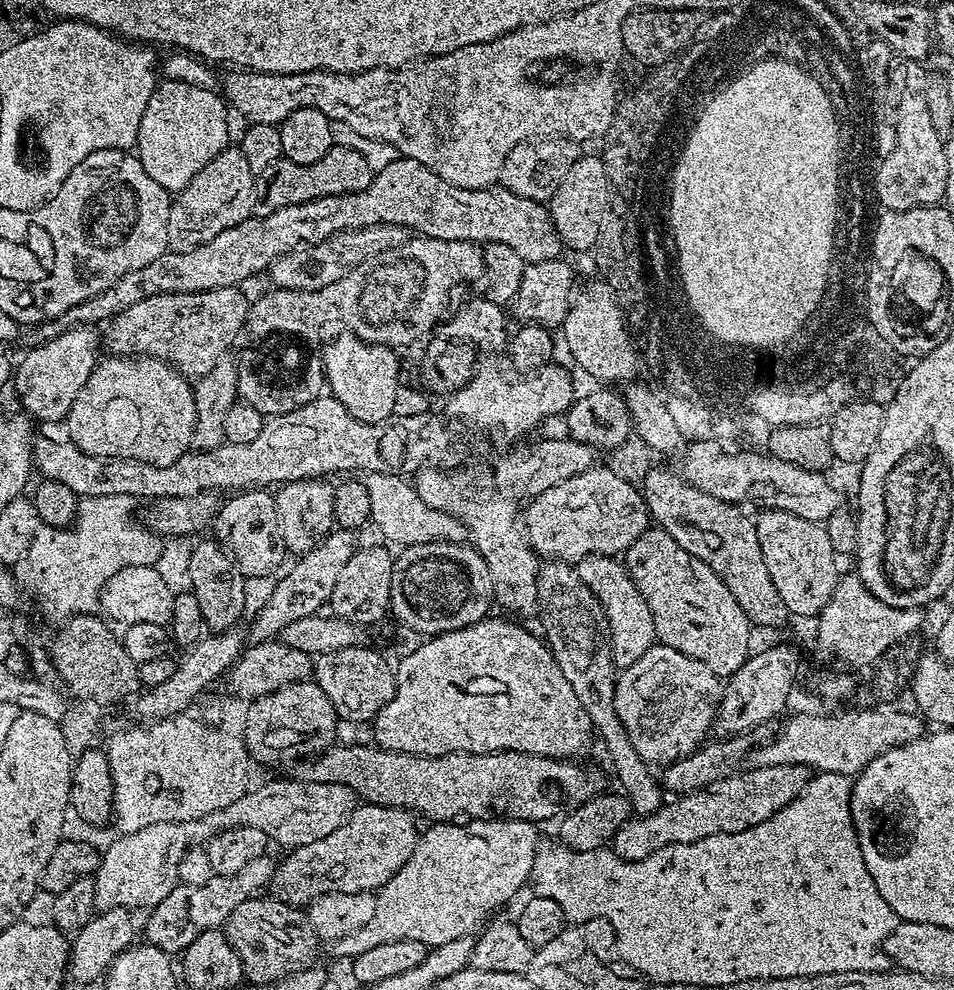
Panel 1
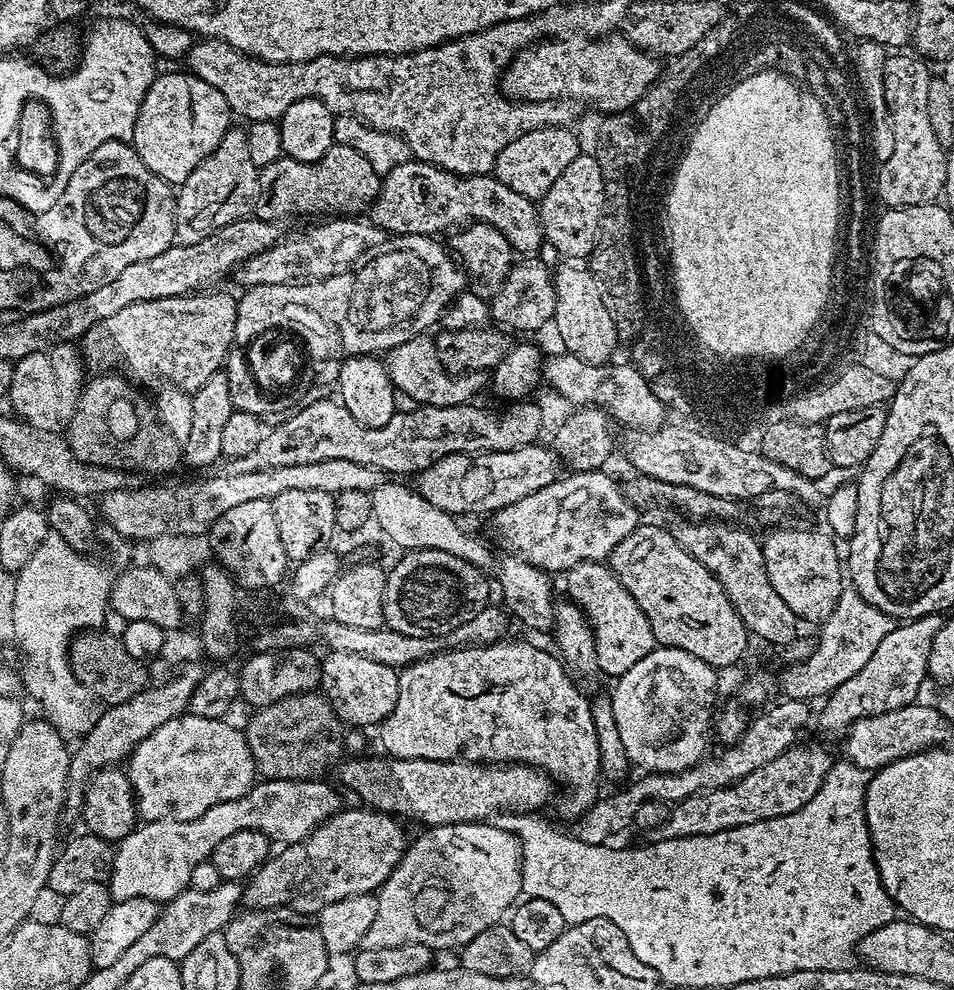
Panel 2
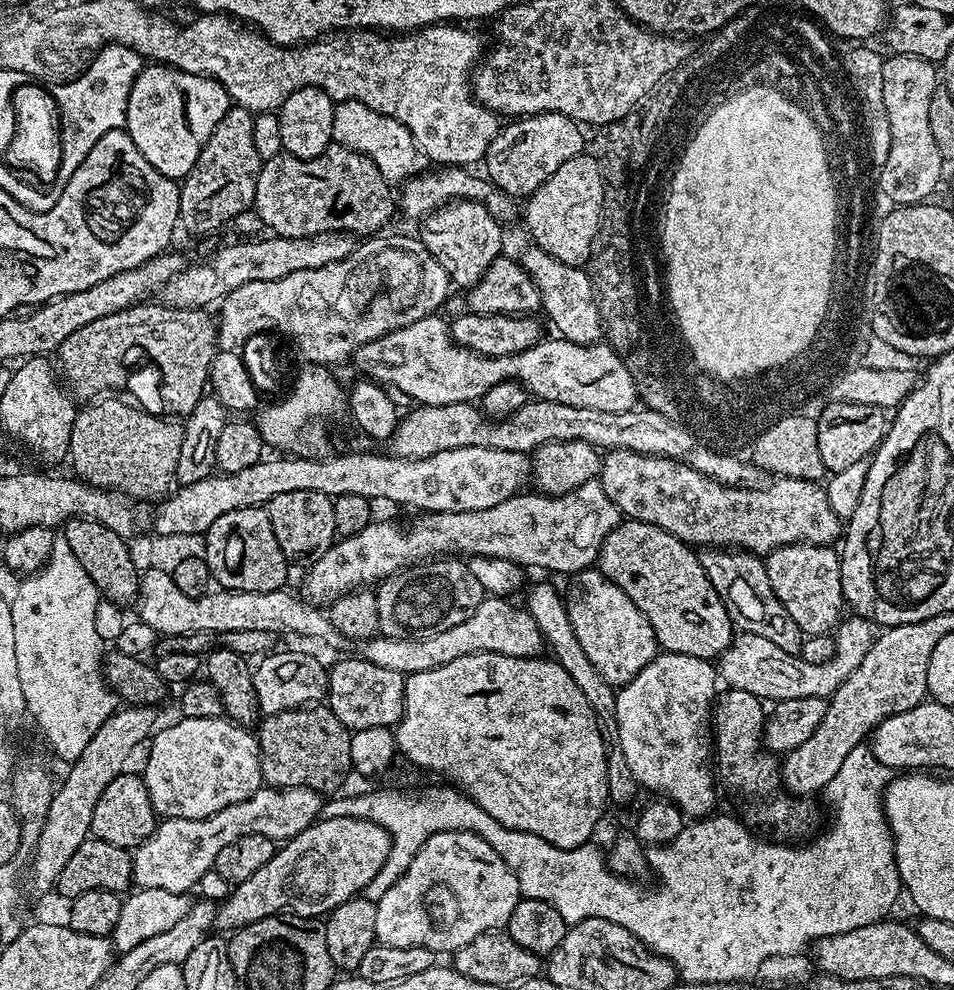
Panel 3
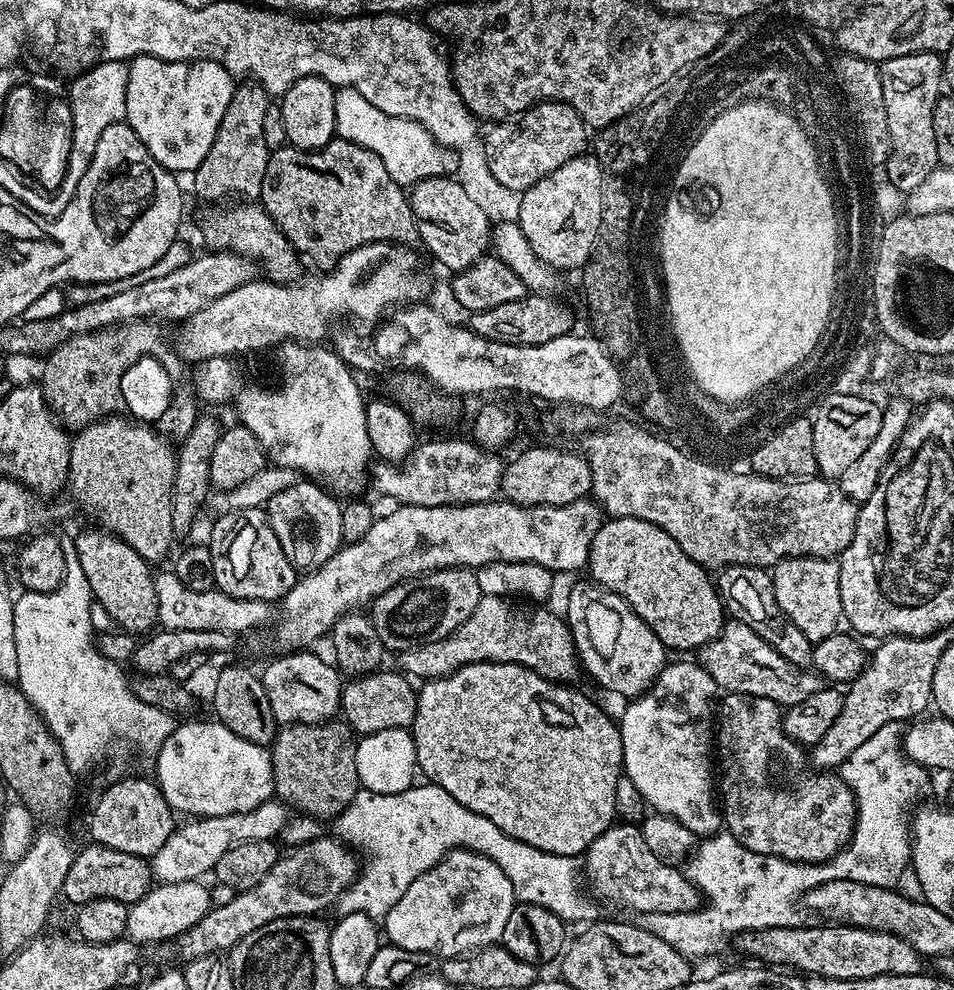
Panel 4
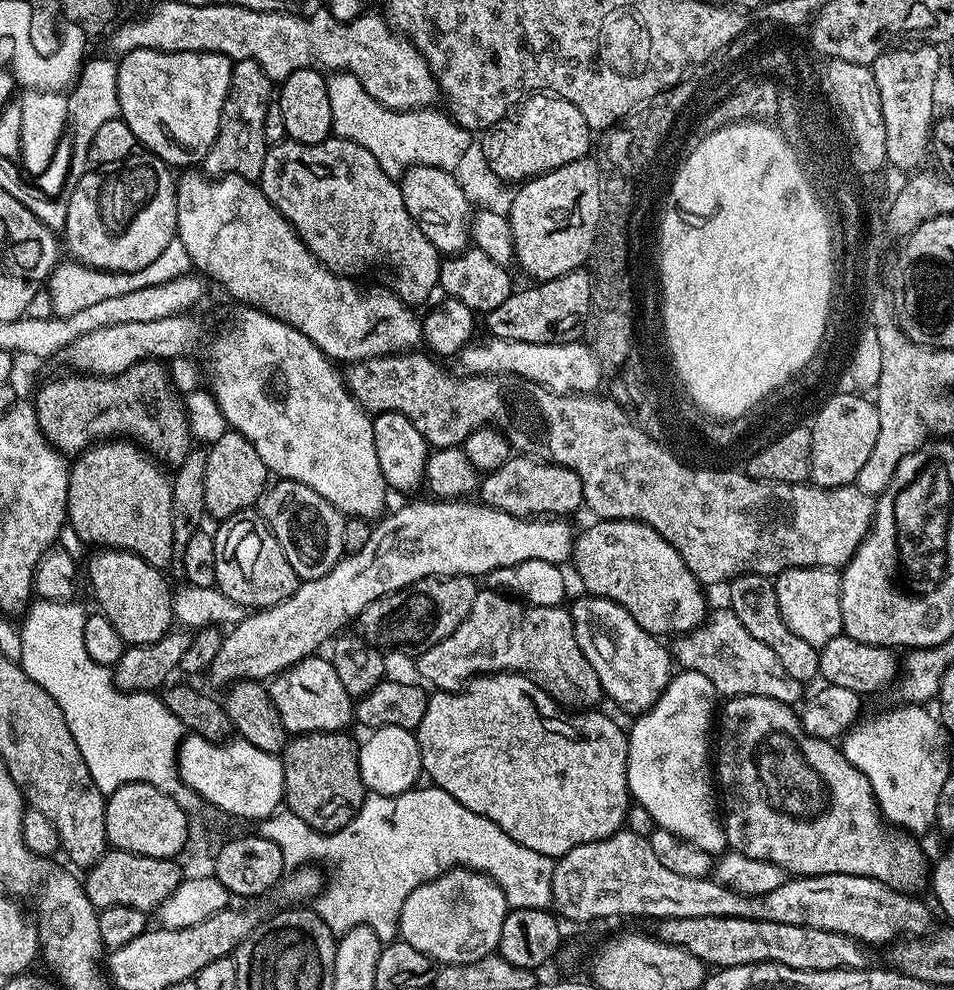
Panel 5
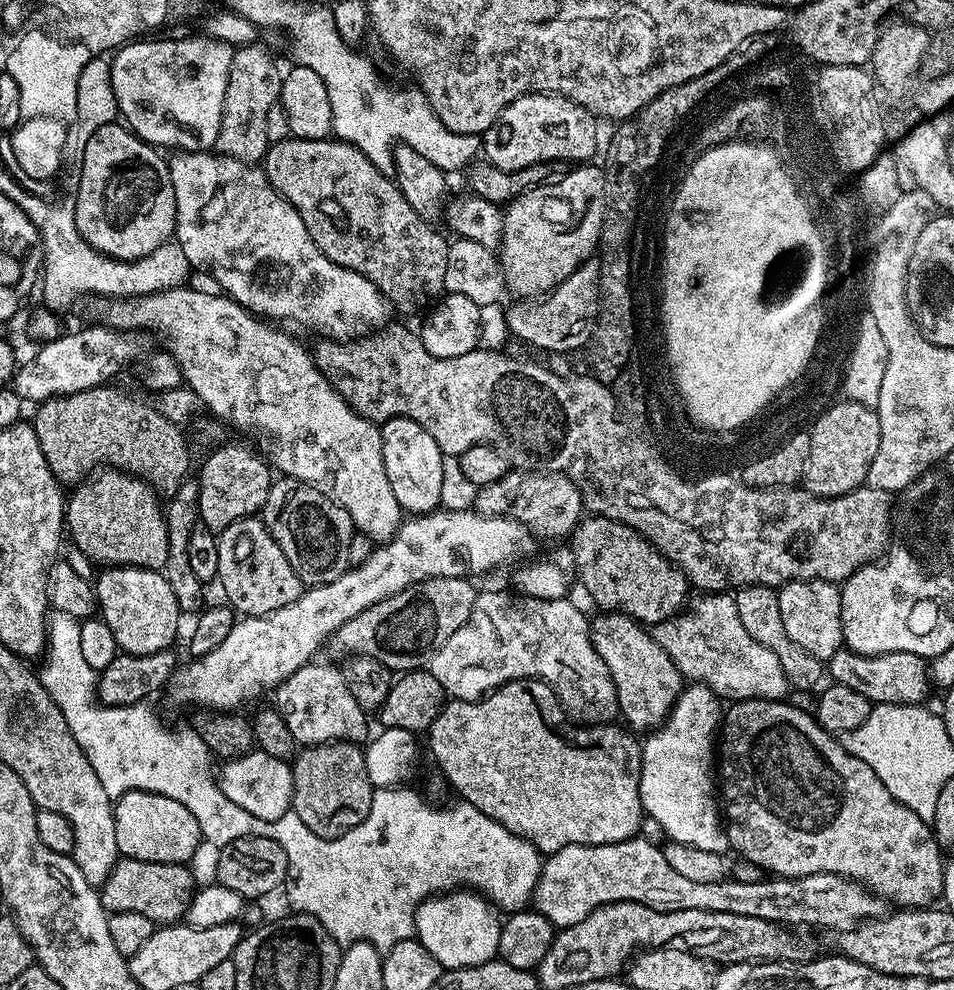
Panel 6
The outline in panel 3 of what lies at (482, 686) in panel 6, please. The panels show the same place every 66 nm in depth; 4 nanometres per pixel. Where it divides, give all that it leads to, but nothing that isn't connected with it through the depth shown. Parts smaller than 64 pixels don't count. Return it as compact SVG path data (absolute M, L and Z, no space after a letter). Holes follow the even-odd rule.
M489 595L480 603L478 610L474 610L474 614L466 618L466 622L458 622L458 626L450 626L450 630L442 634L423 636L421 640L374 636L359 645L359 655L374 666L386 666L386 670L403 672L405 677L418 674L422 670L434 670L438 666L446 666L446 662L454 662L454 658L462 658L466 654L497 652L514 658L540 656L546 648L543 633L538 630L527 607L515 608L512 602L508 598Z

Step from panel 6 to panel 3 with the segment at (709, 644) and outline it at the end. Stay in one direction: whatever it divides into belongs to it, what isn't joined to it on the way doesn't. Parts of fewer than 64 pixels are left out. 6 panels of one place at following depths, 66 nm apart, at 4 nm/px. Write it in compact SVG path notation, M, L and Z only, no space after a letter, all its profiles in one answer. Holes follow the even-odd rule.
M855 614L848 617L835 629L836 653L822 664L808 662L795 652L780 652L774 642L767 638L758 638L758 634L749 632L737 635L731 646L718 658L718 676L725 680L728 688L746 690L757 696L761 702L779 702L790 698L810 698L811 696L830 697L838 686L862 666L866 650L870 650L872 641L878 632L872 621Z

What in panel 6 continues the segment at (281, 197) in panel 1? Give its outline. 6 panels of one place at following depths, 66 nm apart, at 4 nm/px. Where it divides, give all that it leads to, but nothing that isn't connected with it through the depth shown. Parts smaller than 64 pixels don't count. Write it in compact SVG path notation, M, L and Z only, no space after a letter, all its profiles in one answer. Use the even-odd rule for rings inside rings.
M289 138L277 144L269 144L262 167L272 189L286 198L286 202L290 202L294 210L298 210L314 246L318 246L318 250L322 250L322 254L326 254L330 262L366 277L397 313L423 313L444 292L449 246L449 241L444 240L445 233L435 232L433 225L419 216L410 202L406 202L395 179L380 172L378 166L374 166L374 162L370 162L370 158L362 154L362 150L345 140L335 138Z

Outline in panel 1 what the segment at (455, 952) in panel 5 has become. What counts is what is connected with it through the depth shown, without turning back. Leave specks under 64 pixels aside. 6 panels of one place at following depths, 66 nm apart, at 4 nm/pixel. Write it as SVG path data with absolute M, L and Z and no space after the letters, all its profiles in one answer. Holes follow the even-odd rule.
M493 818L490 820L468 820L467 822L436 822L428 826L425 832L423 829L422 835L416 841L416 849L410 854L406 866L402 866L402 870L398 870L398 874L394 874L394 878L390 878L390 882L383 884L375 893L376 905L374 906L374 914L370 917L370 922L366 922L366 926L362 926L362 930L354 930L354 934L346 934L346 938L338 938L331 941L330 948L332 948L333 954L351 958L362 954L365 950L371 950L373 946L382 946L382 942L402 942L406 938L414 938L414 942L435 946L445 944L446 942L454 942L454 938L472 936L493 915L491 912L495 908L500 908L507 900L514 899L519 894L520 887L523 884L525 887L529 883L532 867L534 866L534 858L538 851L536 828L537 825L531 820Z

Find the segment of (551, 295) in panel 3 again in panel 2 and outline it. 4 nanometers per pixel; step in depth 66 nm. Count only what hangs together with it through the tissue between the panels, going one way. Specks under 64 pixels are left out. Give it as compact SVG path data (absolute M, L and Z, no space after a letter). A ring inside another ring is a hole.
M564 262L554 272L556 285L556 315L554 329L560 335L567 351L591 364L607 364L613 359L612 351L618 346L615 319L608 308L605 291L595 274L587 267L575 268L575 263Z

